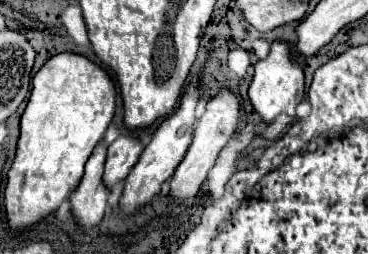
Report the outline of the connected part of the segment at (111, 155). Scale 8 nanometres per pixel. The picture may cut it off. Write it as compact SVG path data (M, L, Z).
M118 136L110 146L106 154L106 166L102 182L108 190L120 180L128 176L132 166L138 162L138 156L142 154L142 144L136 138L130 136Z

